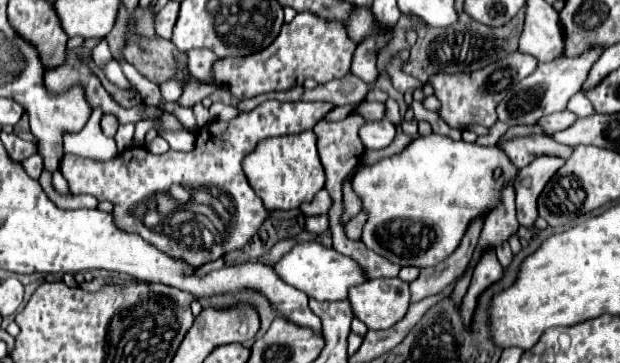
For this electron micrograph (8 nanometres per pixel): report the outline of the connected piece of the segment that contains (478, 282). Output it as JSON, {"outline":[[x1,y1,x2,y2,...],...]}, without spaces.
{"outline":[[485,248,485,252,481,252,477,264,475,264,475,270,473,270,473,280,469,284,469,290,467,294,463,296,463,320,465,324,469,324,471,316,473,316,473,310,475,310,475,302,477,302,477,296,493,282,497,282,501,278,501,264,495,256,495,248]]}

